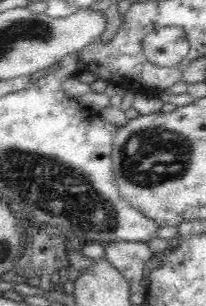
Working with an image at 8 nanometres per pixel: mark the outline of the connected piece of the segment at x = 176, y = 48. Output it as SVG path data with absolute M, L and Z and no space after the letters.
M164 26L149 31L142 46L146 57L162 68L180 63L190 49L185 31L178 26Z

